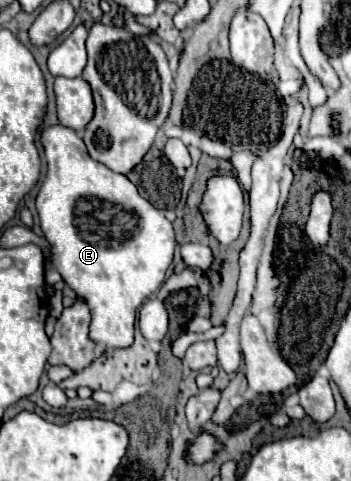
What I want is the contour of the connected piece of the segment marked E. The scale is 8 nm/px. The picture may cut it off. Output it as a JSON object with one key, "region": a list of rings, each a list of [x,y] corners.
{"region":[[[62,125],[48,127],[42,131],[42,145],[46,153],[48,171],[36,197],[36,209],[40,215],[40,227],[44,231],[44,237],[52,247],[54,267],[62,275],[62,279],[76,291],[76,295],[88,301],[92,309],[90,339],[96,341],[100,349],[128,347],[134,341],[132,331],[136,311],[150,295],[160,289],[166,269],[172,263],[176,245],[172,223],[164,217],[160,209],[156,209],[138,193],[136,185],[126,175],[114,173],[102,163],[94,161],[88,155],[84,141],[76,135],[74,129]]]}

